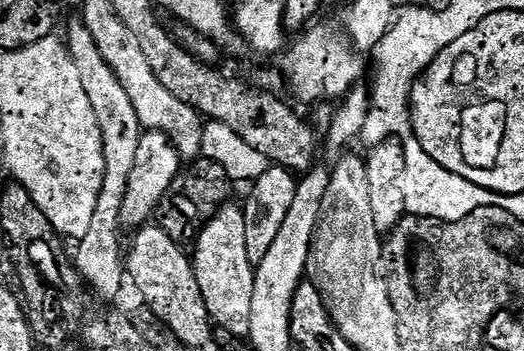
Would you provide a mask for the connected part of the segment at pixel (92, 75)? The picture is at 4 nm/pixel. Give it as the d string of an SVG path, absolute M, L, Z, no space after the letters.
M75 17L72 21L71 28L68 29L67 35L65 34L65 42L77 65L77 73L81 73L81 85L89 96L89 103L93 105L93 113L97 113L105 153L105 177L102 179L101 193L98 194L96 212L93 213L88 232L81 239L79 254L73 262L92 292L98 298L100 296L111 301L118 297L123 287L123 279L125 283L125 259L123 248L121 249L121 206L124 205L125 192L128 189L129 173L132 172L133 161L136 160L141 128L137 109L133 109L133 101L129 101L125 85L121 85L109 61L105 61L93 33L83 23L82 18Z

